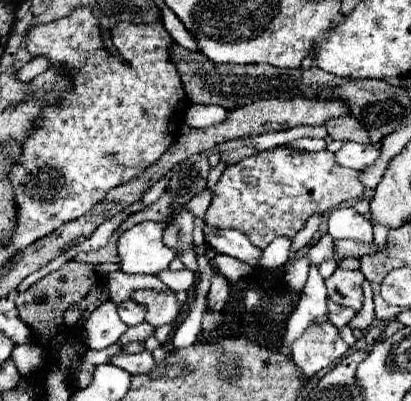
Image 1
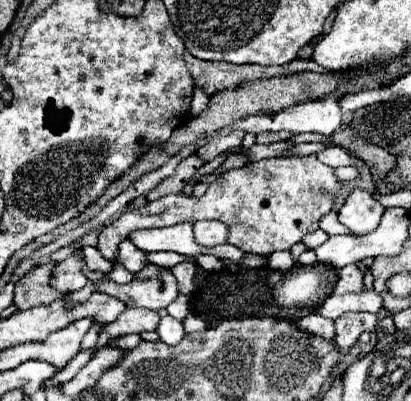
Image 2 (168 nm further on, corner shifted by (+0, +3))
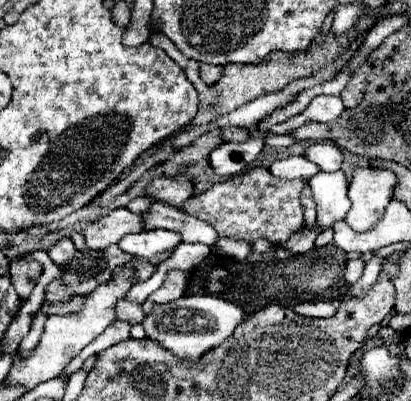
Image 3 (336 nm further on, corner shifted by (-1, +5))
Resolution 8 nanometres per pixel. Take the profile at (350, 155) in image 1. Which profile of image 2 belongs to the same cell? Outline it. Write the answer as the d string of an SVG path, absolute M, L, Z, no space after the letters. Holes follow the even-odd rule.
M329 146L325 148L323 152L317 152L317 158L327 164L327 166L333 166L333 168L339 168L339 166L353 166L355 164L355 156L351 156L345 148L341 146Z

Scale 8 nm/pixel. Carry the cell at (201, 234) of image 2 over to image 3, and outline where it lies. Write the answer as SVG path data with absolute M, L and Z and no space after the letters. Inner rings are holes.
M154 202L150 210L142 214L142 226L144 230L174 230L180 234L182 242L200 242L208 246L212 246L218 236L210 224L160 202Z

